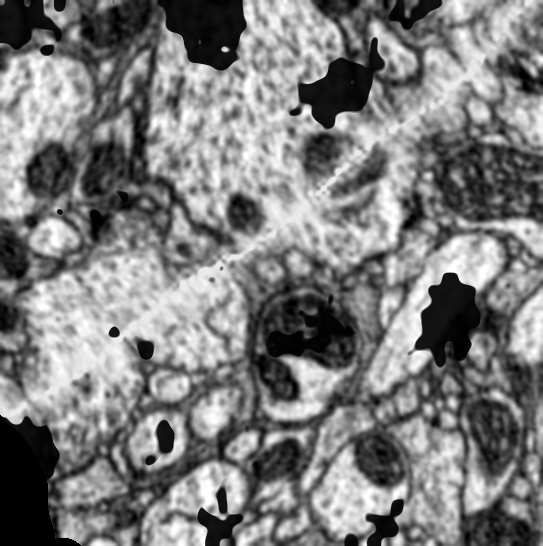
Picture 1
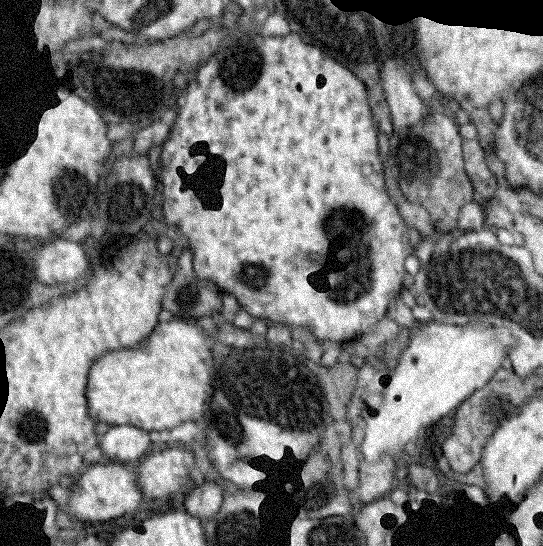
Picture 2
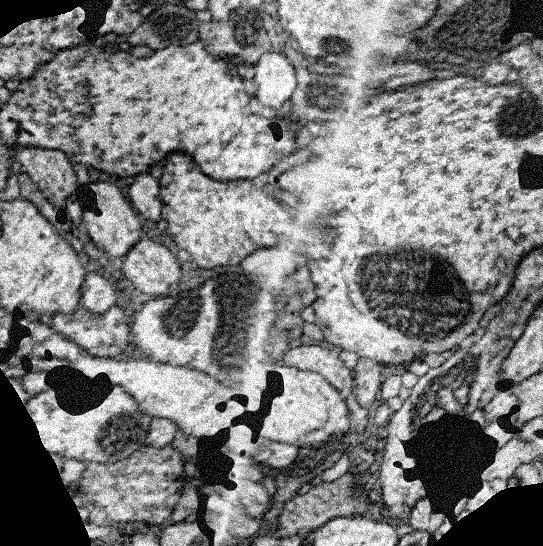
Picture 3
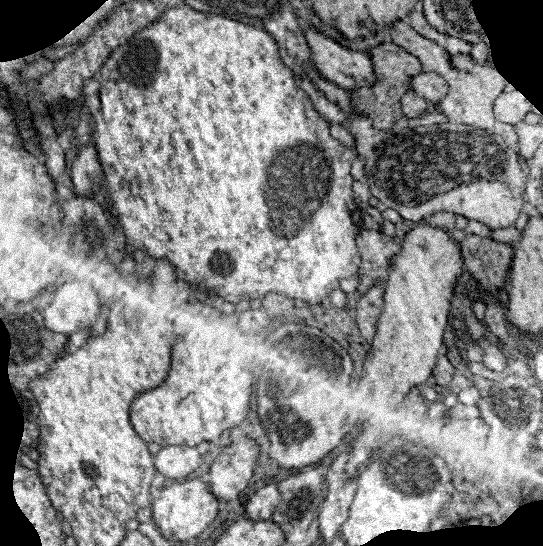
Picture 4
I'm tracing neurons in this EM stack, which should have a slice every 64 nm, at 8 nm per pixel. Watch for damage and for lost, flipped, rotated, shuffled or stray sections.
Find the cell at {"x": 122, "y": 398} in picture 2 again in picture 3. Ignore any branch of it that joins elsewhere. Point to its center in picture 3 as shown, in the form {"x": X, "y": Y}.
{"x": 213, "y": 224}

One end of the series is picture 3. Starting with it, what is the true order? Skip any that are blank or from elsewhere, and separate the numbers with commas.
3, 4, 1, 2

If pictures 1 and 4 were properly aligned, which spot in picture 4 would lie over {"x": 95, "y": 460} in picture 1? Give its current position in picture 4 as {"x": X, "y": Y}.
{"x": 119, "y": 536}

